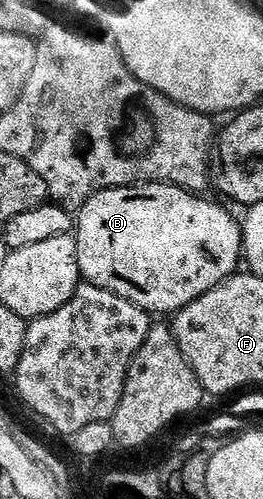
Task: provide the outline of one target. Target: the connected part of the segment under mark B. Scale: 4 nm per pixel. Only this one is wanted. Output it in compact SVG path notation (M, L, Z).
M166 182L130 184L124 188L102 188L100 192L95 192L83 203L82 208L78 209L77 227L73 232L82 279L88 284L96 284L99 288L109 290L113 294L133 302L139 308L145 309L148 314L156 314L155 312L174 314L185 306L189 306L189 302L201 298L201 294L213 290L213 286L217 286L222 280L228 280L230 276L236 275L238 268L235 267L238 266L239 262L241 264L241 261L244 259L242 223L238 219L235 221L235 216L229 209L222 208L217 201L206 200L207 198L206 195L188 192L185 188L178 188L176 184Z

